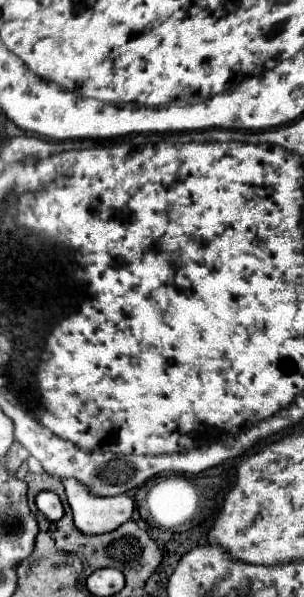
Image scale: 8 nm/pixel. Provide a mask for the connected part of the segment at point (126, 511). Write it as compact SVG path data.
M67 479L63 487L73 511L75 525L87 535L109 533L123 525L133 513L133 499L129 495L99 497L75 479Z

